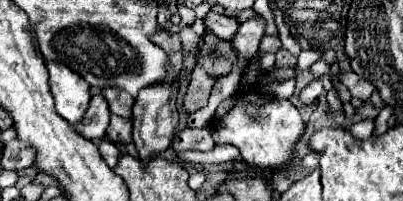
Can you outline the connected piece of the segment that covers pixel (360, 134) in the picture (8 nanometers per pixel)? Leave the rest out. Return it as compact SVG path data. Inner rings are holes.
M365 119L365 121L353 123L353 125L349 127L349 133L351 133L355 139L365 141L365 139L369 139L369 137L371 137L373 127L375 127L375 125L373 125L373 119Z

